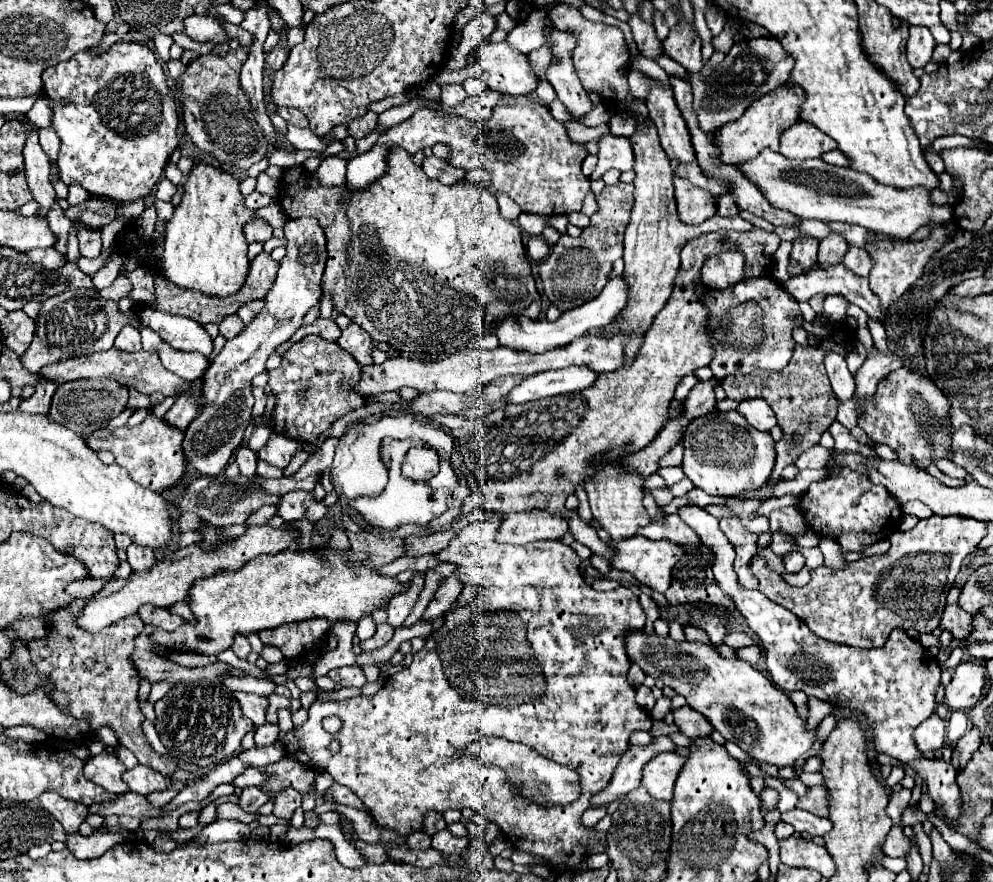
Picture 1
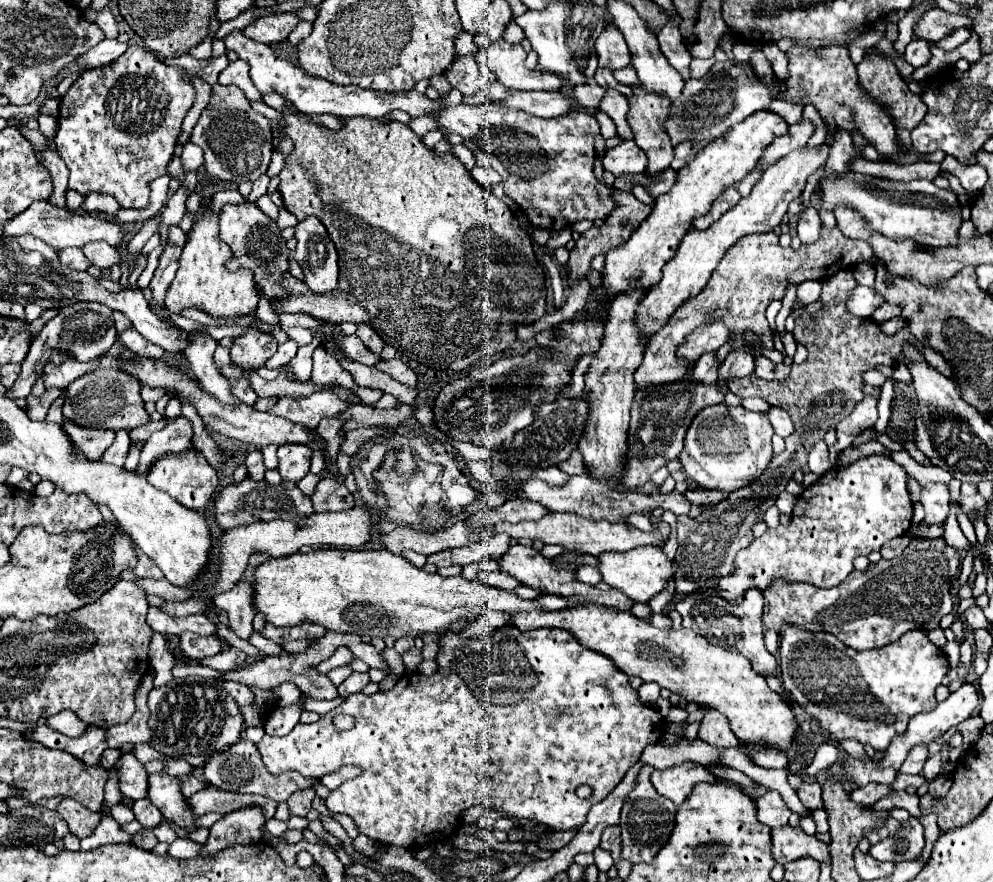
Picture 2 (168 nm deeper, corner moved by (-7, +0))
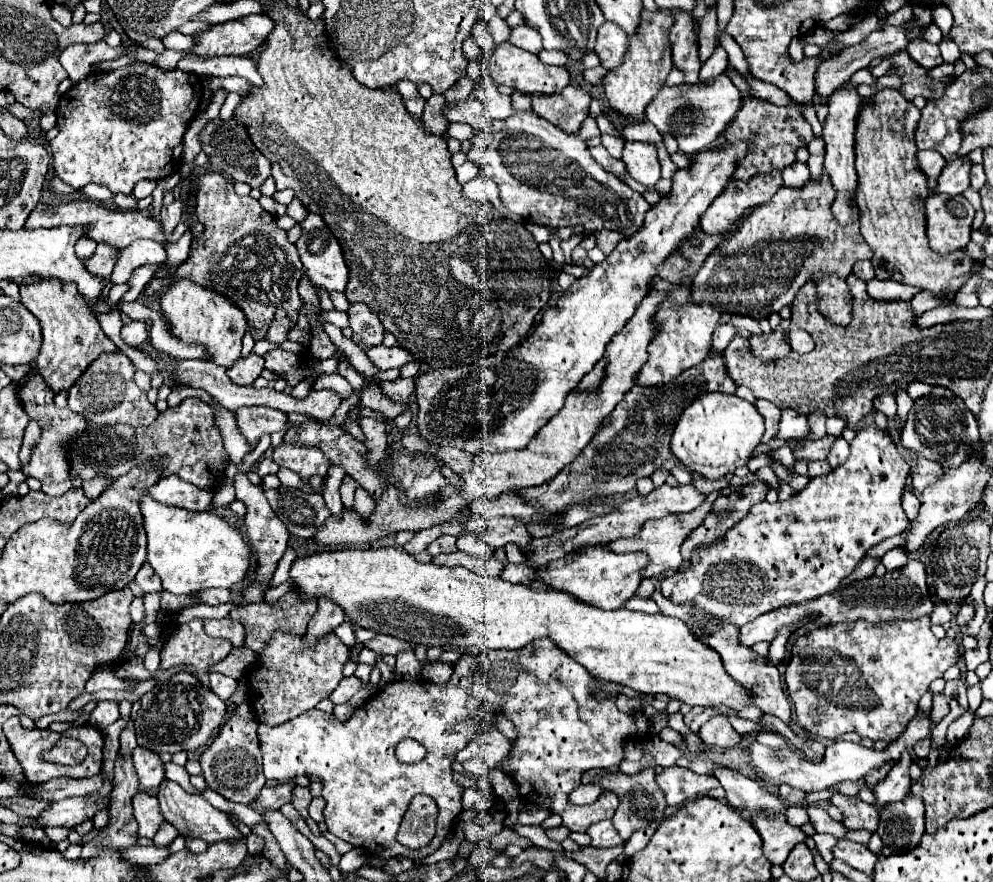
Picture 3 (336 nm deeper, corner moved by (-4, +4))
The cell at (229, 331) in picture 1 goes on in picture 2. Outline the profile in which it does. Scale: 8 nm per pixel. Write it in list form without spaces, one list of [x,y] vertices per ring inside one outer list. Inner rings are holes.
[[[248,328],[242,336],[234,338],[230,346],[230,356],[234,366],[242,368],[260,368],[276,352],[278,344],[270,334]]]

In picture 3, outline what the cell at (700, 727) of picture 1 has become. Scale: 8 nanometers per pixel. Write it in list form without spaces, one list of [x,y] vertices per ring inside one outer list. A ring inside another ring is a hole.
[[[713,716],[707,724],[701,726],[699,736],[707,746],[717,746],[717,748],[725,748],[725,750],[733,748],[741,742],[741,736],[733,730],[727,716]]]

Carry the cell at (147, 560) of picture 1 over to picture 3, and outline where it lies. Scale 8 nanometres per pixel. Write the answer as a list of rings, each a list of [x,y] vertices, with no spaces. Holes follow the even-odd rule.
[[[145,562],[143,568],[139,570],[135,584],[143,590],[143,592],[161,592],[161,578],[153,572],[153,568]]]

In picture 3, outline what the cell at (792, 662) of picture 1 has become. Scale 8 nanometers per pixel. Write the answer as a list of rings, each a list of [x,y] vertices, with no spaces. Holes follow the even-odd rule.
[[[929,616],[917,620],[891,620],[869,624],[857,620],[853,624],[829,624],[799,636],[793,646],[793,658],[785,672],[787,692],[795,704],[797,722],[815,736],[837,740],[847,732],[857,732],[861,738],[895,740],[905,730],[905,724],[917,714],[917,702],[927,692],[929,684],[945,674],[959,660],[959,644],[951,638],[937,640],[931,632]]]

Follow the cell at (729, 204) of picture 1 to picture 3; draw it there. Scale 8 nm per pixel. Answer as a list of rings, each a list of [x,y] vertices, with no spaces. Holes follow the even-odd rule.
[[[745,96],[745,104],[741,104],[741,112],[737,112],[737,120],[725,128],[725,144],[733,140],[749,142],[745,158],[739,160],[733,178],[749,180],[755,174],[767,174],[771,170],[783,170],[795,160],[795,150],[807,146],[813,140],[813,130],[809,122],[803,118],[801,106],[775,106],[767,100],[759,100],[755,96]]]

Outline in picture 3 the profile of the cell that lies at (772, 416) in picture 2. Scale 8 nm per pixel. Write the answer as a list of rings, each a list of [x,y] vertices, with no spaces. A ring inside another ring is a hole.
[[[783,410],[781,412],[781,422],[779,422],[779,432],[777,438],[789,440],[789,438],[805,438],[809,436],[809,424],[807,416],[801,416],[795,410]]]

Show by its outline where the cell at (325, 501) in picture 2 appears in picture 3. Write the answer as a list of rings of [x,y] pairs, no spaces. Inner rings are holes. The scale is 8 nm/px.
[[[347,476],[347,478],[343,480],[343,484],[341,484],[341,490],[339,490],[339,494],[341,494],[341,500],[343,500],[345,508],[353,506],[353,496],[355,496],[355,490],[357,490],[357,482],[355,482],[351,476]]]

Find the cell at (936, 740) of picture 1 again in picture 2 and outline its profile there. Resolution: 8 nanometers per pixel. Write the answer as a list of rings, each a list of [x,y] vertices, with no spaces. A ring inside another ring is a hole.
[[[918,744],[916,748],[910,750],[908,758],[900,766],[900,772],[902,774],[920,774],[926,760],[928,760],[928,744]]]

